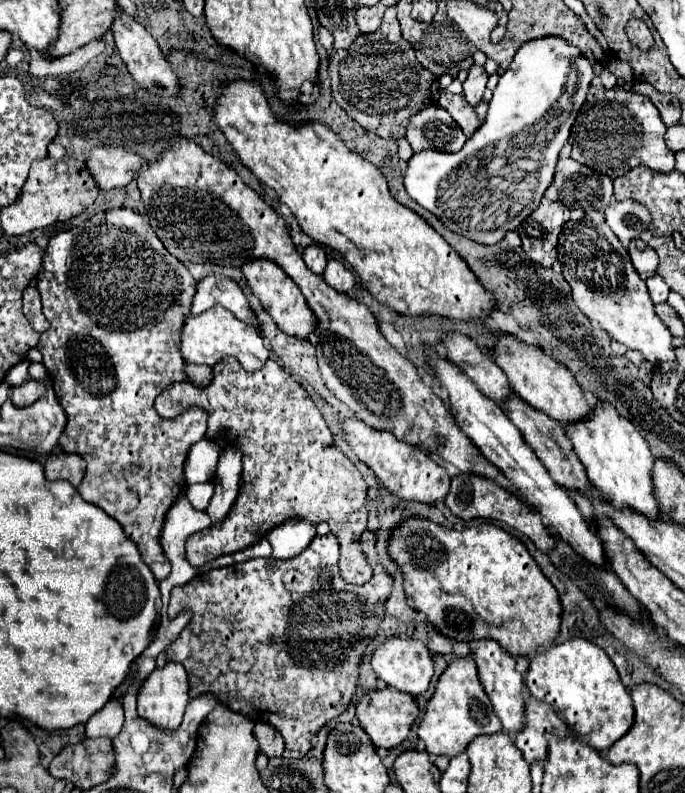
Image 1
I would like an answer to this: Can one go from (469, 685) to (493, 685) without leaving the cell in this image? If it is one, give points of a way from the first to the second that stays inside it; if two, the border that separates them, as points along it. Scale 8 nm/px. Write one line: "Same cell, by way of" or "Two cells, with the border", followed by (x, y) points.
Two cells, with the border (472, 658), (478, 668), (480, 683), (488, 694), (498, 719), (502, 722), (503, 732)

